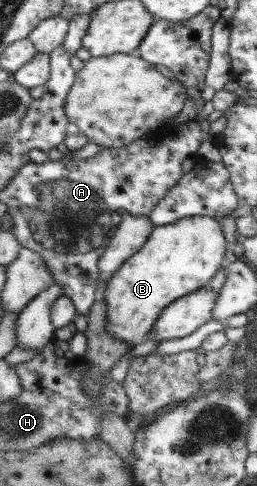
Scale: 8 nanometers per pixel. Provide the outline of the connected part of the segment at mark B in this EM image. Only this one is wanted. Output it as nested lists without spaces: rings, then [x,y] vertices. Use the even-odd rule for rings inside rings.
[[[192,216],[192,217],[182,217],[170,224],[153,226],[150,231],[150,235],[148,235],[148,239],[130,258],[127,258],[108,278],[105,282],[105,287],[101,292],[99,298],[105,302],[105,331],[109,332],[111,336],[117,338],[122,342],[127,342],[127,344],[136,344],[136,340],[140,338],[140,336],[147,336],[153,327],[154,322],[156,322],[157,316],[160,314],[160,311],[168,306],[173,300],[176,298],[180,298],[180,296],[184,296],[185,294],[190,294],[195,290],[201,289],[204,286],[207,286],[212,276],[216,270],[218,270],[221,265],[225,264],[225,260],[223,258],[224,251],[226,248],[229,248],[229,245],[224,241],[224,235],[222,235],[221,231],[221,223],[217,223],[212,217],[206,216]]]

